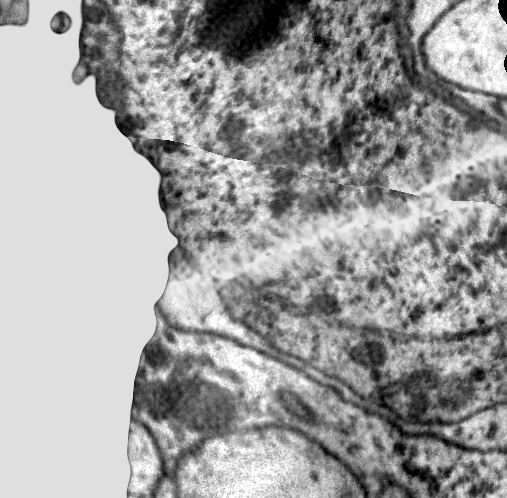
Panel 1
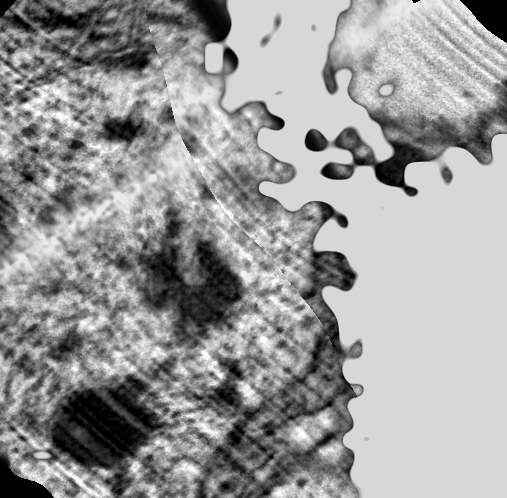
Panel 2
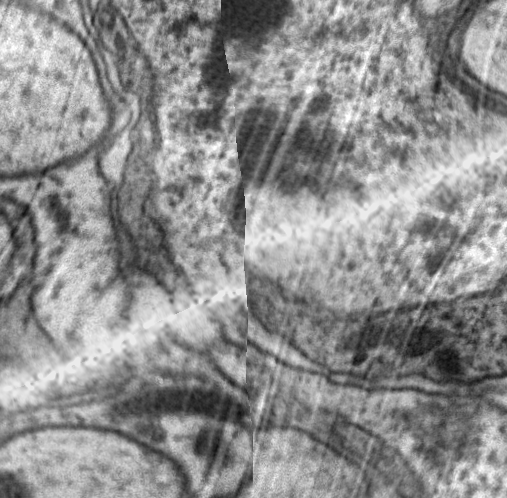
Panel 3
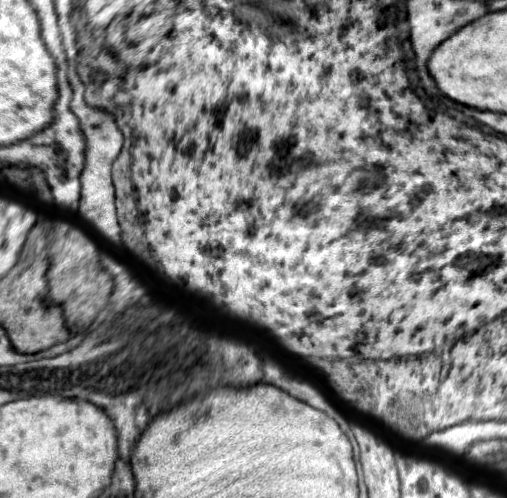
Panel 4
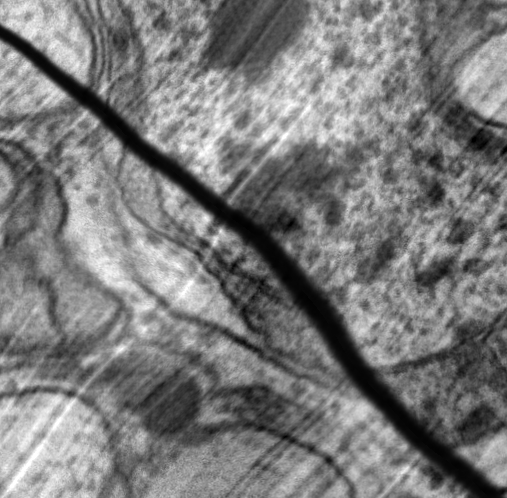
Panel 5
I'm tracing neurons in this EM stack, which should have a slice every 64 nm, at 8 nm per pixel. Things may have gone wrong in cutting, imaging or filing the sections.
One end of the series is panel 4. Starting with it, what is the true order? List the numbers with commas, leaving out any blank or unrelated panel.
4, 1, 5, 2, 3

